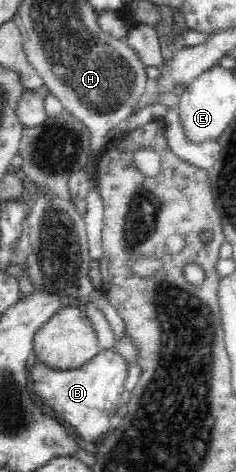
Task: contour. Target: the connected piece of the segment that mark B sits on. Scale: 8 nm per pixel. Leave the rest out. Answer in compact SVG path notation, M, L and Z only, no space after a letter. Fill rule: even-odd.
M110 349L110 351L102 350L96 357L86 362L82 369L74 369L74 371L53 371L37 362L36 367L30 372L32 390L40 400L41 407L52 409L55 415L54 418L70 428L70 431L74 433L81 445L82 443L98 443L98 441L103 441L104 437L112 430L110 418L118 411L118 404L121 403L126 366L126 360L113 349Z

